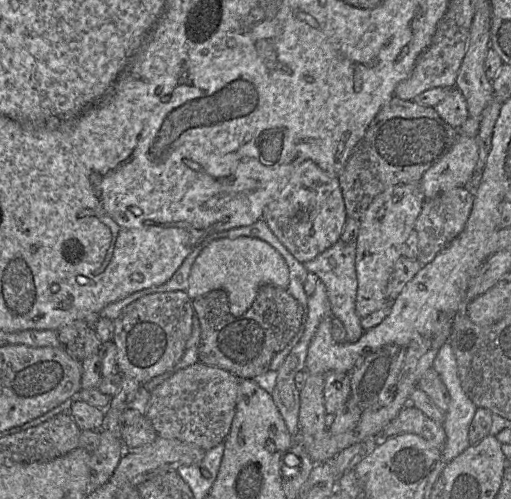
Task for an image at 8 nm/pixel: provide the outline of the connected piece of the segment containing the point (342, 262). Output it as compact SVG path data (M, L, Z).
M338 240L330 248L316 256L314 259L303 263L305 269L316 274L326 287L331 305L332 317L338 318L346 329L346 342L357 342L365 332L361 326L361 317L356 312L357 273L355 267L356 243L345 243Z

